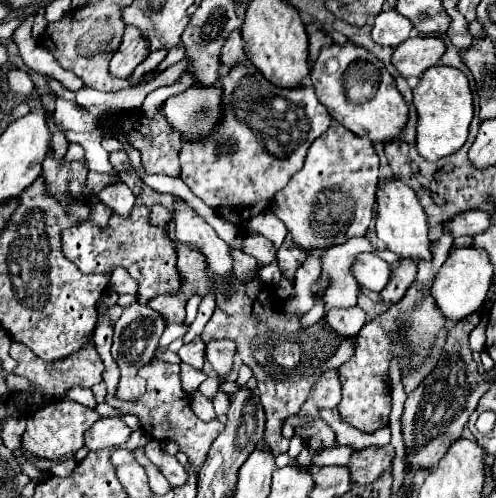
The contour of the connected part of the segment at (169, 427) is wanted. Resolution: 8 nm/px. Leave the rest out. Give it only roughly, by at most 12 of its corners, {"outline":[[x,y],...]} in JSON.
{"outline":[[156,360],[138,374],[144,396],[118,410],[148,436],[176,442],[198,472],[224,430],[192,412],[178,364]]}

